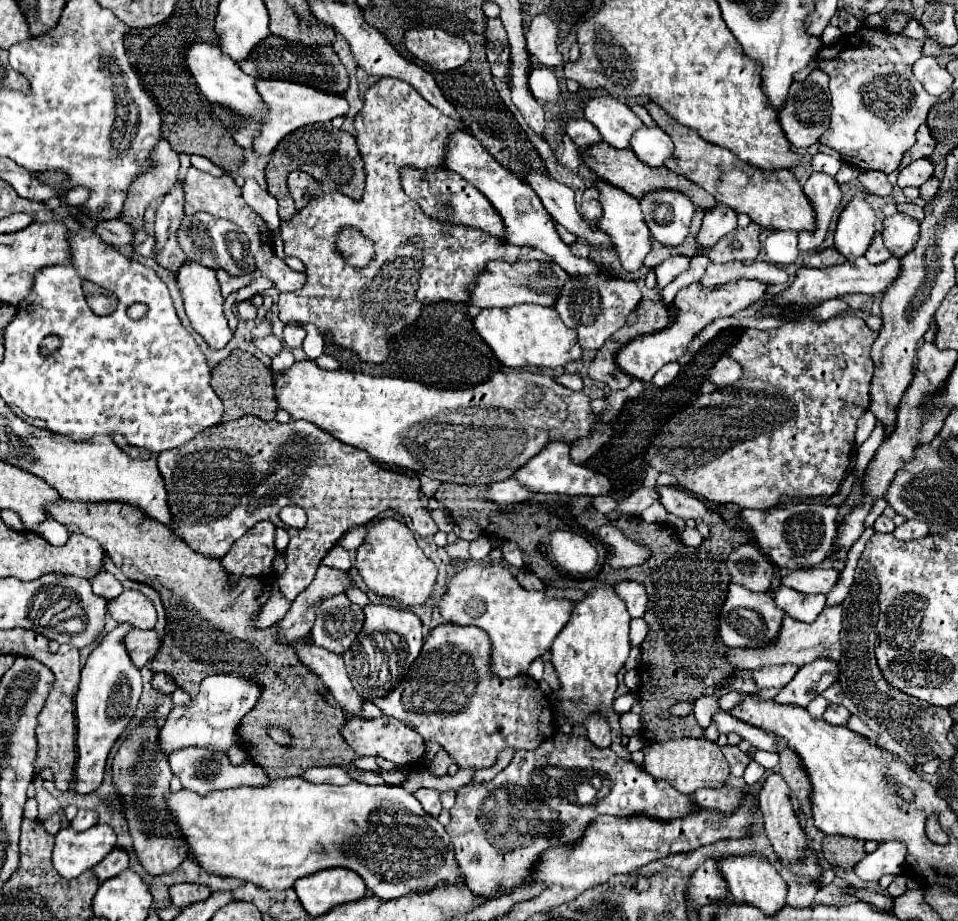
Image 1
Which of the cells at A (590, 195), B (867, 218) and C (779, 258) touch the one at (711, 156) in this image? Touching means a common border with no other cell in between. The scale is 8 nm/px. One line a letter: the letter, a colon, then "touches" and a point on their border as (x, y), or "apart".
A: apart
B: apart
C: touches (786, 230)

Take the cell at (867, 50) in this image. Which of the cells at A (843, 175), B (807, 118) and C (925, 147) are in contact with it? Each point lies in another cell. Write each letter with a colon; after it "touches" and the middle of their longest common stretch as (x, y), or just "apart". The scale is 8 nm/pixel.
A: touches (852, 165)
B: touches (830, 95)
C: touches (912, 143)

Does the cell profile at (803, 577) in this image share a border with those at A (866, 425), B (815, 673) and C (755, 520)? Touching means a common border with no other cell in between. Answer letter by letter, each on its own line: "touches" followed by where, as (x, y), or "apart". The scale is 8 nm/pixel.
A: apart
B: apart
C: touches (801, 568)

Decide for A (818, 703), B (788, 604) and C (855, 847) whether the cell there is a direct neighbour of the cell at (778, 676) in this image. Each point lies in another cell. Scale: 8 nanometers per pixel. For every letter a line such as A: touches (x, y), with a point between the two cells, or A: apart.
A: apart
B: apart
C: apart

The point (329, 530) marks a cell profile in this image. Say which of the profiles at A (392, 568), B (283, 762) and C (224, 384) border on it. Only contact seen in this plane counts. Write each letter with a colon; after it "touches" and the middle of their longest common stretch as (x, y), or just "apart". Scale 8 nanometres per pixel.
A: touches (376, 519)
B: touches (188, 545)
C: touches (251, 415)

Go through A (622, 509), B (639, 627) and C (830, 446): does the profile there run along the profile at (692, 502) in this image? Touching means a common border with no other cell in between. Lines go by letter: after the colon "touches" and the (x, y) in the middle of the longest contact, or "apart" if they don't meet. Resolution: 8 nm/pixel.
A: touches (657, 494)
B: apart
C: touches (693, 494)

